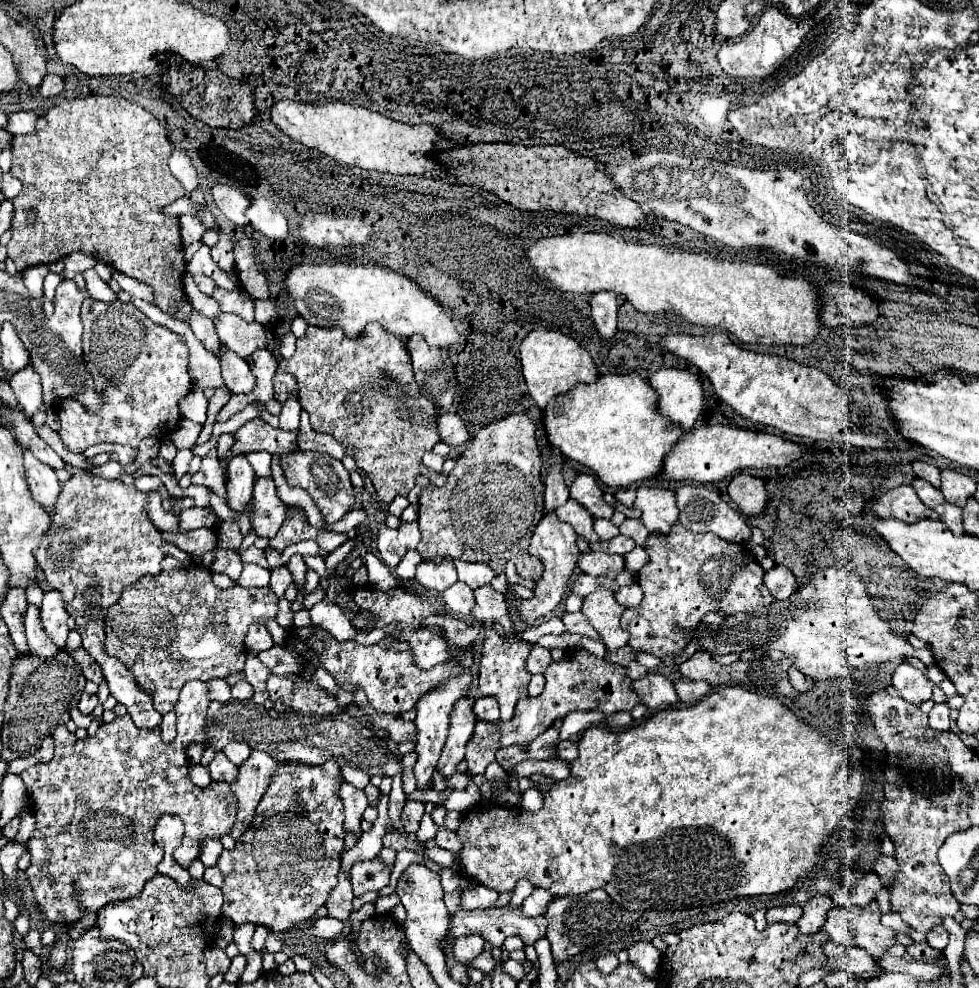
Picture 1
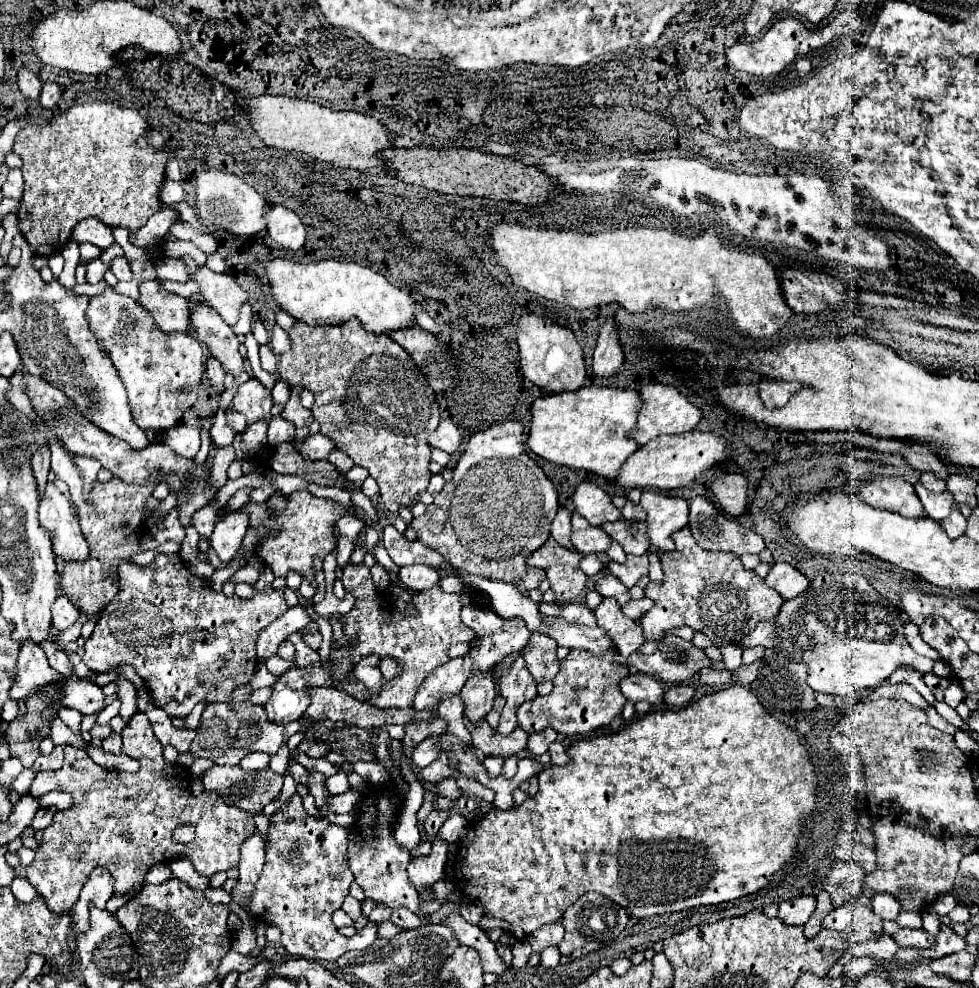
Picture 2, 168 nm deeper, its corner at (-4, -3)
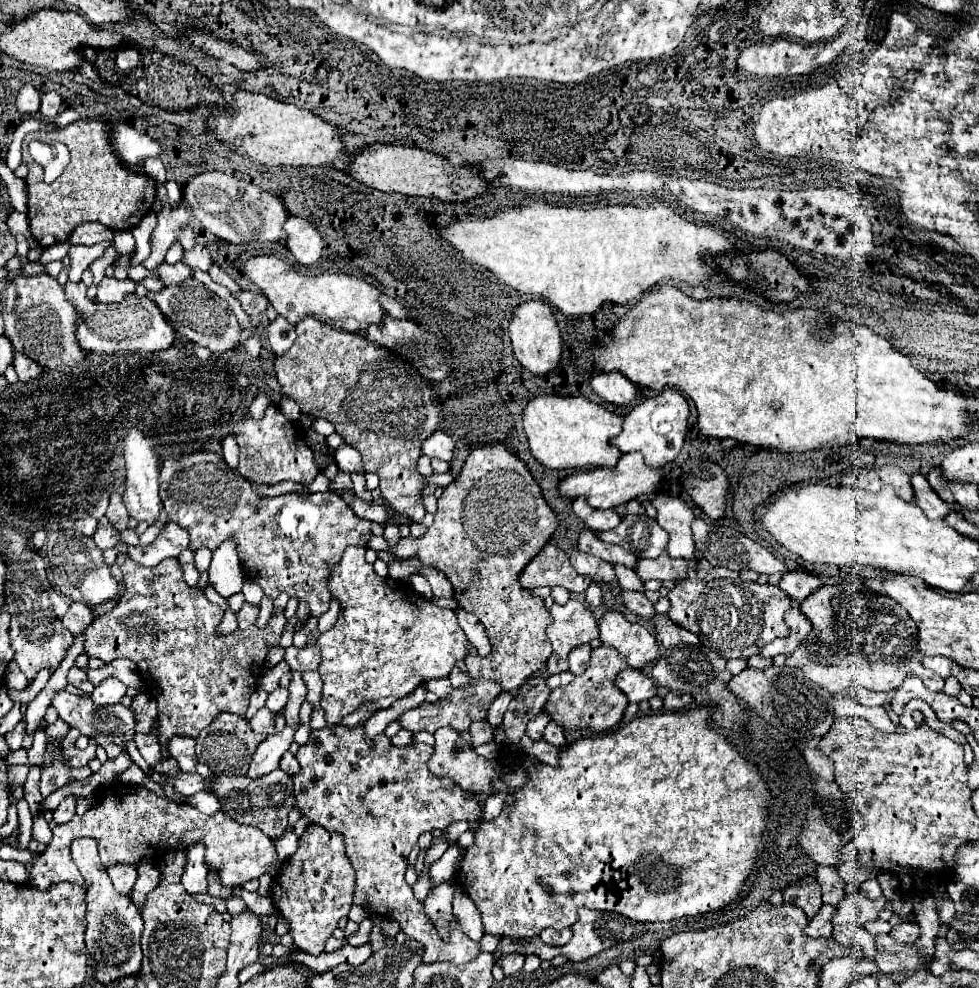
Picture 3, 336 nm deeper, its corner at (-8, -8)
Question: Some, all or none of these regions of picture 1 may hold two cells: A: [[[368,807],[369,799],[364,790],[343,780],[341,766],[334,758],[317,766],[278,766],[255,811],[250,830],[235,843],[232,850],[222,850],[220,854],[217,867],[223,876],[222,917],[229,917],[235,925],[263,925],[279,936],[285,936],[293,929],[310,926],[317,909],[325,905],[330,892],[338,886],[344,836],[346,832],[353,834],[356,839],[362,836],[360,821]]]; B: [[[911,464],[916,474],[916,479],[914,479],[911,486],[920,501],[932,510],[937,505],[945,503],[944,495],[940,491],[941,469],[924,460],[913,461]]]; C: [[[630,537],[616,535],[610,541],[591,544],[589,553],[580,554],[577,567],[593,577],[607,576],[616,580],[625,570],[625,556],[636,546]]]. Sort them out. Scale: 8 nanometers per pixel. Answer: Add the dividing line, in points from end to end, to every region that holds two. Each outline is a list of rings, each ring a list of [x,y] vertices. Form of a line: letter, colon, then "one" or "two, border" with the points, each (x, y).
A: two, border (342, 779), (338, 784), (337, 796), (342, 802), (343, 828), (345, 832)
B: two, border (916, 478), (922, 478), (939, 489)
C: two, border (591, 551), (608, 552), (625, 555)

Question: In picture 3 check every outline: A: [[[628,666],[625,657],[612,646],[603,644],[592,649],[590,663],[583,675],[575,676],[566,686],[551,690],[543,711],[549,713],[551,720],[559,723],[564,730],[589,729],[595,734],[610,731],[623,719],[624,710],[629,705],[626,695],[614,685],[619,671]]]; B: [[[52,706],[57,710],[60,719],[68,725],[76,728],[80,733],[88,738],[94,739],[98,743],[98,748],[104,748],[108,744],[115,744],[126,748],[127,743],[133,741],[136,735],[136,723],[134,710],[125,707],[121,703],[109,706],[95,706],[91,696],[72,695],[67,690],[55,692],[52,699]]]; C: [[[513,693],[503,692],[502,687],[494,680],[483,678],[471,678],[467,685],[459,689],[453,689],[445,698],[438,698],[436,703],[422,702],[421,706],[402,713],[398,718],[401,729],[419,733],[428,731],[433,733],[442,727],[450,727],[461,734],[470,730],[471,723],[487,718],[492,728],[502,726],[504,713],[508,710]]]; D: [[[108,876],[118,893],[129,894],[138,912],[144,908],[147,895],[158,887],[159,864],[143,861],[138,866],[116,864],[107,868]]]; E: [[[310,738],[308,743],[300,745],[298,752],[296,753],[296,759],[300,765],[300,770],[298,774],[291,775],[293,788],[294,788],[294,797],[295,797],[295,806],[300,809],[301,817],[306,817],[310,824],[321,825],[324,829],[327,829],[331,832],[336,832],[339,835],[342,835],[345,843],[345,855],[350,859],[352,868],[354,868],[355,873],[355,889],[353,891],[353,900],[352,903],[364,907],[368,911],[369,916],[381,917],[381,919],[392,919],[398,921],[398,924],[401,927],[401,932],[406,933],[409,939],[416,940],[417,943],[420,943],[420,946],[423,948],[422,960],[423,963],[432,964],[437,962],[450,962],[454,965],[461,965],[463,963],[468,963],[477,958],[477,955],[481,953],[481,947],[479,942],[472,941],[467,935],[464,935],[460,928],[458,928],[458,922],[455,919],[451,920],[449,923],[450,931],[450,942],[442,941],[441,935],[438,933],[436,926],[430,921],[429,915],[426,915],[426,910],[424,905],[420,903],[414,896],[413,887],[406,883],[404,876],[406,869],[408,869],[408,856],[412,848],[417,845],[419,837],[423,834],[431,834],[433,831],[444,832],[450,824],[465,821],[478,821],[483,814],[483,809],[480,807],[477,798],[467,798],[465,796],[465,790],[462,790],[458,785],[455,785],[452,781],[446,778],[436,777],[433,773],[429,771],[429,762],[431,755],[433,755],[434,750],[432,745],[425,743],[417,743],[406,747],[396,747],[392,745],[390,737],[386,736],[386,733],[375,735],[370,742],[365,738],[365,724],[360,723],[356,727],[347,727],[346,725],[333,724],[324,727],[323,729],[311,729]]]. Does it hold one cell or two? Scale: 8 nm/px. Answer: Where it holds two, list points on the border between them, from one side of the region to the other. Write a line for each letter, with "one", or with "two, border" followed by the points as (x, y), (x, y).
A: one
B: one
C: two, border (503, 692), (491, 703), (486, 714), (487, 717)
D: two, border (137, 866), (136, 880), (129, 893)
E: one

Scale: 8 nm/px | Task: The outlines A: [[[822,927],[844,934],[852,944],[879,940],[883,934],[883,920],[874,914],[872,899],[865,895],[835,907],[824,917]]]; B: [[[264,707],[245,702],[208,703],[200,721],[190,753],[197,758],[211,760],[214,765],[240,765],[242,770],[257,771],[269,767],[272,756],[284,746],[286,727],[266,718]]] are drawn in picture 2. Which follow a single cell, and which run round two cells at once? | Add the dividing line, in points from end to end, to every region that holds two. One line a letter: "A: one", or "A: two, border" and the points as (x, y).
A: one
B: two, border (271, 756), (257, 749), (247, 753), (238, 762), (239, 764)

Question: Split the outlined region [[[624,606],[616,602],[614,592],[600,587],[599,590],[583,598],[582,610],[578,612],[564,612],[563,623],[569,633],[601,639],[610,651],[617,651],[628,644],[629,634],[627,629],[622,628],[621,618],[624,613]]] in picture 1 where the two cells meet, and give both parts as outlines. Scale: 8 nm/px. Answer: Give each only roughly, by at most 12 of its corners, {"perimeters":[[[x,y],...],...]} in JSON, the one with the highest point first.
{"perimeters":[[[600,587],[583,598],[581,612],[610,651],[628,644],[624,606]],[[581,611],[564,612],[569,633],[601,639]]]}

